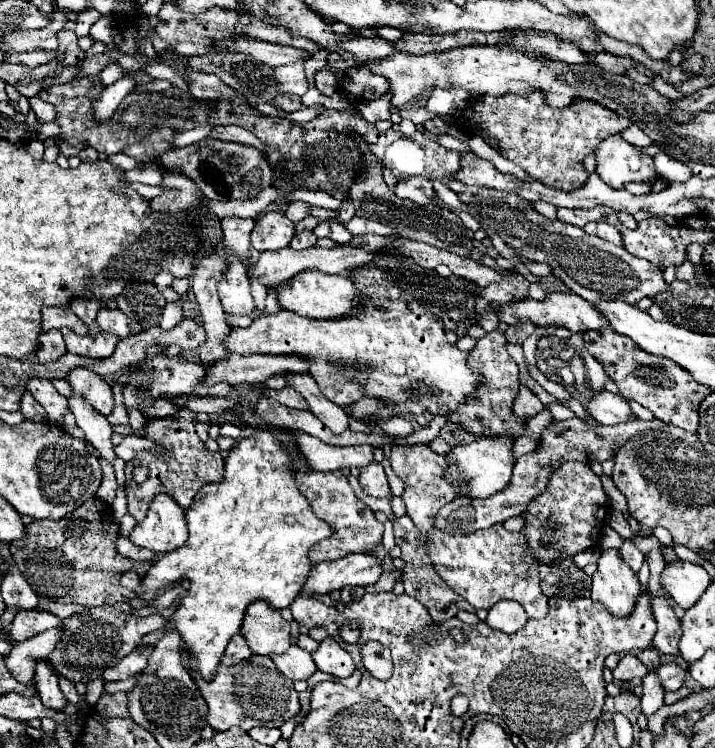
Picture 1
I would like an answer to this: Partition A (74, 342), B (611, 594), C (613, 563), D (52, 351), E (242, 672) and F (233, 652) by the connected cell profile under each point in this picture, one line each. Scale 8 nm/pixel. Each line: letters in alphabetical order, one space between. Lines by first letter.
A
B C
D
E
F

